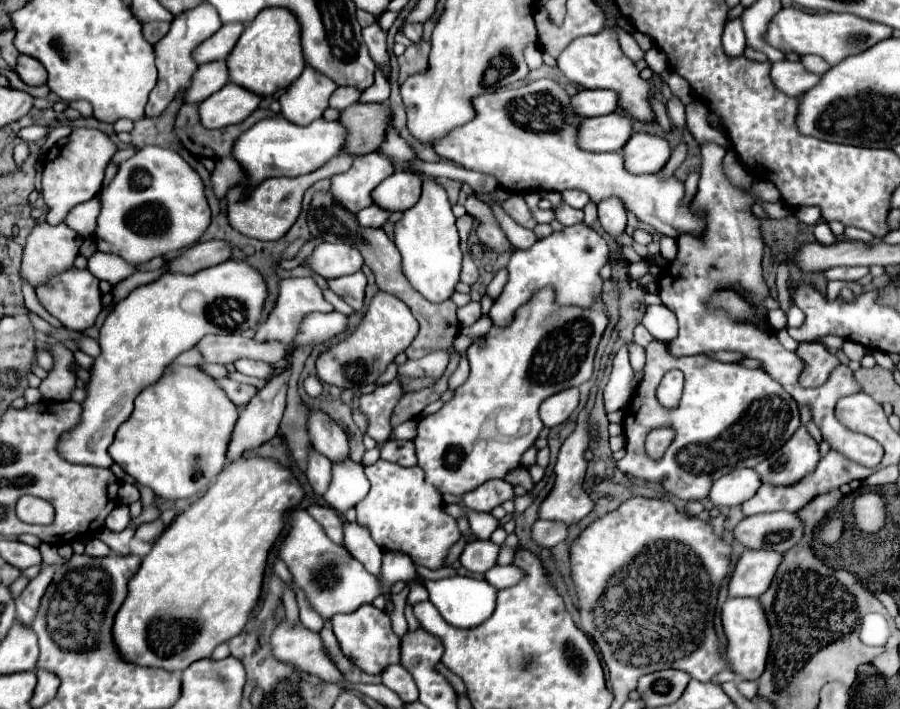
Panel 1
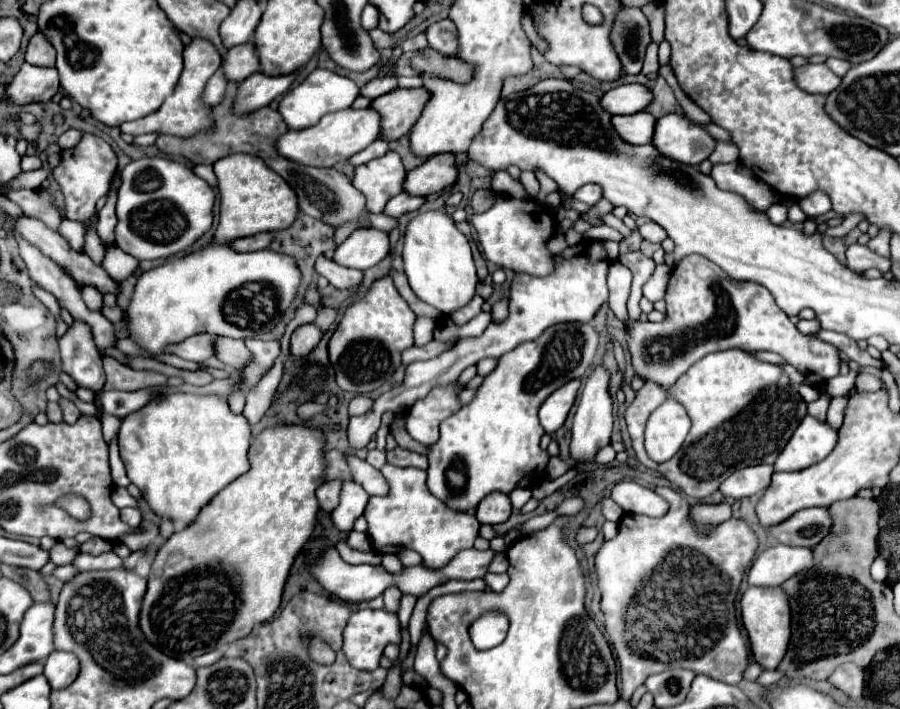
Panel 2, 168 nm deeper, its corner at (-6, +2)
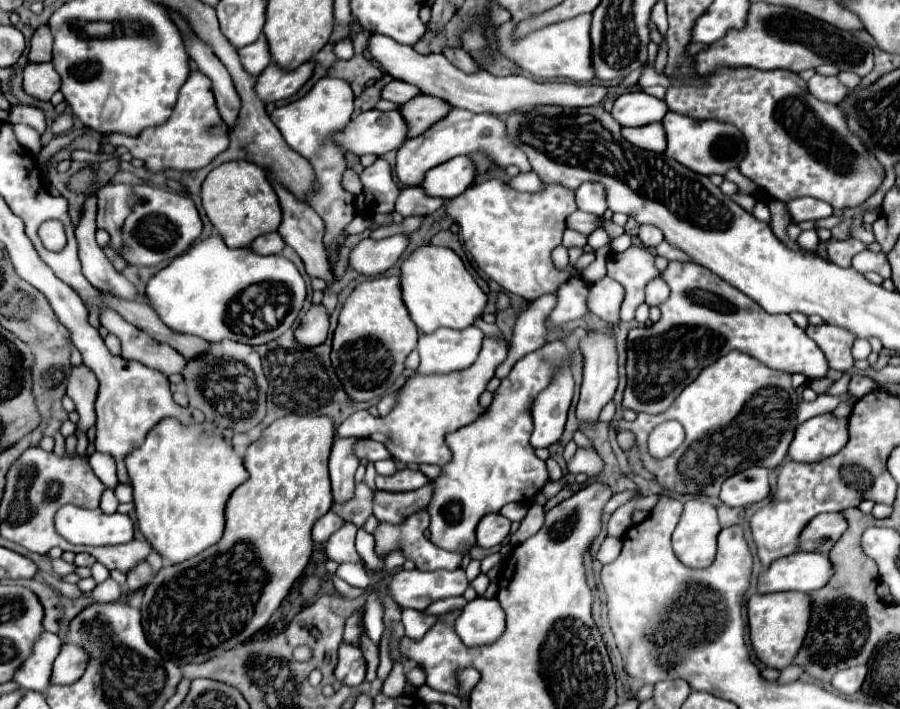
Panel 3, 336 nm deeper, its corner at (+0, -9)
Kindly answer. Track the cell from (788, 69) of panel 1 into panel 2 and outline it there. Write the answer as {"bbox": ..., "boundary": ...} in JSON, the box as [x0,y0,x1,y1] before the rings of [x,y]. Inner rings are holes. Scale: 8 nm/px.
{"bbox":[794,65,840,95],"boundary":[[[804,65],[794,71],[798,85],[808,93],[828,95],[840,85],[840,77],[834,75],[826,65]]]}

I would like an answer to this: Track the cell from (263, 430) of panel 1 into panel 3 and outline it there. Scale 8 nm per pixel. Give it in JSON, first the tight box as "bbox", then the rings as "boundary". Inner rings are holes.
{"bbox":[294,304,328,346],"boundary":[[[322,304],[312,306],[304,318],[300,320],[298,328],[294,330],[294,338],[302,346],[320,346],[328,336],[328,314]]]}

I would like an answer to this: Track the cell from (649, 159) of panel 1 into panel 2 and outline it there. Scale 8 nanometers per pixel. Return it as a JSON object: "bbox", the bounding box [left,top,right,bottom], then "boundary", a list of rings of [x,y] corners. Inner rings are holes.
{"bbox":[652,113,716,165],"boundary":[[[678,113],[658,119],[652,143],[662,155],[686,165],[700,165],[716,147],[716,139],[702,125]]]}

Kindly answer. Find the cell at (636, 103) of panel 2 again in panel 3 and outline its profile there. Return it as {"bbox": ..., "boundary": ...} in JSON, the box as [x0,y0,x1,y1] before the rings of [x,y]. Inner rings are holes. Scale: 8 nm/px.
{"bbox":[610,92,668,126],"boundary":[[[628,92],[616,98],[610,114],[620,126],[644,126],[660,122],[666,112],[668,106],[664,100],[658,100],[646,92]]]}

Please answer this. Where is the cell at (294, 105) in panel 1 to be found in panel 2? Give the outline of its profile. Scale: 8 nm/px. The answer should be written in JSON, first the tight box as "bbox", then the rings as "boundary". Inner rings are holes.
{"bbox":[280,69,358,131],"boundary":[[[316,69],[312,71],[304,83],[300,83],[296,89],[288,91],[282,99],[280,99],[280,115],[284,117],[288,129],[294,129],[294,131],[300,131],[300,129],[306,129],[306,127],[312,127],[316,125],[326,113],[332,113],[332,111],[340,111],[340,109],[346,109],[354,103],[354,99],[358,97],[358,87],[352,79],[348,77],[342,77],[334,71],[328,71],[328,69]]]}

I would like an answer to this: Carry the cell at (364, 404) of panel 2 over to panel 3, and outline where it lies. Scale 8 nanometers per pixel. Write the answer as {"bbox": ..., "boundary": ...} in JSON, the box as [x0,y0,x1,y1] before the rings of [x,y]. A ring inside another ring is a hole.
{"bbox":[336,336,508,466],"boundary":[[[484,336],[478,360],[470,368],[448,374],[412,376],[400,390],[398,404],[388,416],[376,418],[370,416],[368,412],[356,412],[338,426],[336,434],[372,438],[382,442],[388,448],[388,452],[394,458],[402,460],[404,464],[426,462],[426,464],[444,466],[444,462],[450,460],[450,450],[444,442],[444,436],[474,422],[484,412],[484,408],[478,404],[478,396],[484,392],[488,380],[494,376],[496,366],[506,360],[506,352],[508,352],[508,342],[504,338]]]}

